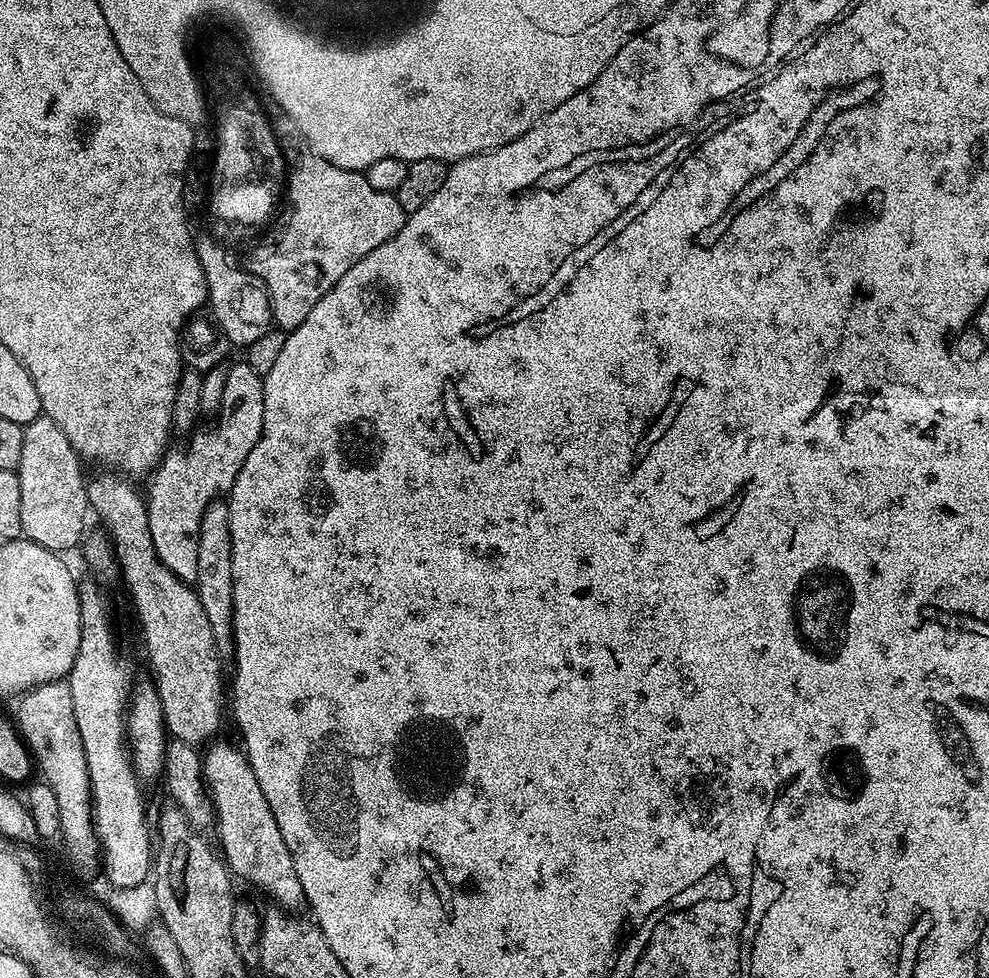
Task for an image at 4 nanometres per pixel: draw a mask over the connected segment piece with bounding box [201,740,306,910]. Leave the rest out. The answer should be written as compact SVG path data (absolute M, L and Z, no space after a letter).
M216 740L205 749L201 761L204 785L212 802L214 830L218 832L221 844L219 847L229 871L269 894L274 899L271 901L274 901L279 907L285 910L298 910L296 908L300 906L302 908L306 902L302 882L298 882L298 872L294 869L290 850L287 849L286 842L283 841L282 830L279 829L278 822L274 819L273 810L266 802L262 788L258 786L258 780L248 762L247 755L237 745L234 747L222 740Z

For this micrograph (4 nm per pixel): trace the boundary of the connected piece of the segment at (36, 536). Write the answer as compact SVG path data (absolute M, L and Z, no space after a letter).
M41 414L34 422L24 425L22 438L22 462L16 469L22 486L22 530L23 539L38 542L38 546L46 546L46 550L68 554L68 551L85 539L84 519L90 516L86 475L82 469L82 461L77 456L74 446L70 446L70 438L58 430L58 422Z

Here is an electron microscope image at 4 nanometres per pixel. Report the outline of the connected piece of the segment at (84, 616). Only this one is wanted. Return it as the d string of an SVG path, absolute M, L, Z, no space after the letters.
M84 583L79 585L79 589L82 642L78 642L78 654L66 679L70 686L70 702L74 702L74 722L78 722L78 734L82 734L82 750L86 750L86 766L92 783L92 821L96 824L96 836L102 849L102 873L113 888L137 886L147 881L153 871L154 838L150 833L150 816L148 820L144 813L144 792L140 789L142 781L132 766L126 739L126 709L134 687L132 668L120 657L112 620L104 616L108 604L104 601L103 590L96 584Z

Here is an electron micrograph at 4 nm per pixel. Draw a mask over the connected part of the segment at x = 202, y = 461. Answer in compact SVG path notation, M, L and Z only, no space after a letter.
M247 362L233 363L229 367L226 394L222 394L215 420L216 436L192 434L187 437L185 448L169 447L146 480L148 525L154 550L175 576L189 582L195 581L198 574L198 526L202 514L213 500L231 492L234 478L238 478L238 470L242 470L242 462L250 458L250 450L258 446L262 434L264 377Z

